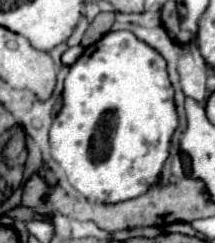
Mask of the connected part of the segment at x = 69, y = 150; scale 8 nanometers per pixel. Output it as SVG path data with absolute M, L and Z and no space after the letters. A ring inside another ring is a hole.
M108 32L70 66L62 110L50 128L50 152L84 198L116 204L156 184L176 126L174 90L164 58L132 32Z

